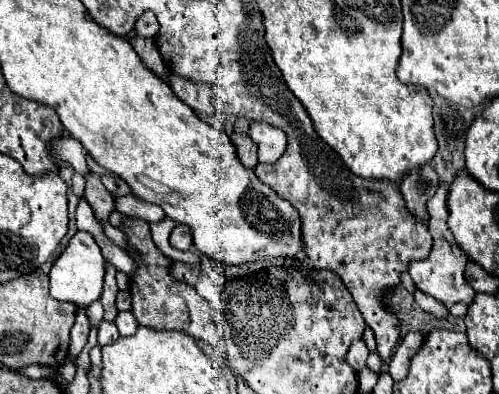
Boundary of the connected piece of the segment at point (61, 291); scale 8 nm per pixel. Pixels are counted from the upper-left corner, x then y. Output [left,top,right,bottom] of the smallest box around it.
[48,231,106,309]

